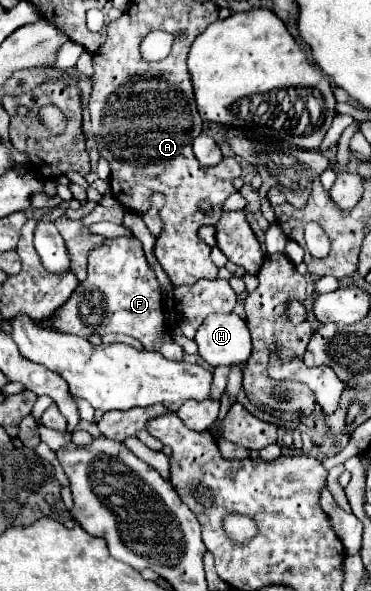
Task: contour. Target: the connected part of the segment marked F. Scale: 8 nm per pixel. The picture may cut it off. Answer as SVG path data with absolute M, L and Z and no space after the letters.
M134 236L106 238L100 246L92 248L92 254L88 254L88 276L86 276L86 280L80 282L76 292L72 292L70 300L60 306L60 312L56 312L56 316L52 320L42 320L40 326L48 326L56 332L76 334L82 338L88 338L92 334L104 336L108 332L122 332L122 334L128 334L128 336L134 336L136 340L140 340L146 350L160 352L168 360L182 360L184 350L172 340L171 330L164 317L162 296L162 290L158 286L158 278L146 262L140 240L136 240Z

